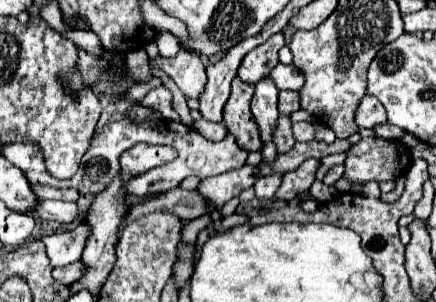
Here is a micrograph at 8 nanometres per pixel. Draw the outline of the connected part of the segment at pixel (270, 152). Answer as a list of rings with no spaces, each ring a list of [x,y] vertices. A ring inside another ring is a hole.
[[[267,76],[267,78],[261,78],[255,84],[255,94],[253,94],[253,102],[251,102],[253,116],[257,120],[257,126],[261,130],[261,138],[265,142],[263,158],[267,162],[273,162],[275,156],[277,156],[275,144],[271,140],[271,134],[273,134],[273,130],[277,126],[277,118],[279,118],[279,112],[277,112],[277,94],[279,94],[277,86]]]

